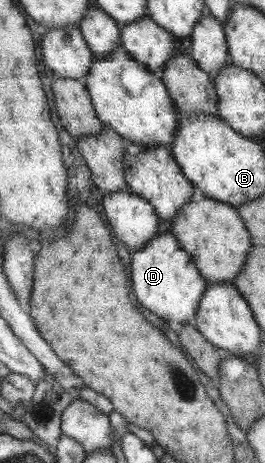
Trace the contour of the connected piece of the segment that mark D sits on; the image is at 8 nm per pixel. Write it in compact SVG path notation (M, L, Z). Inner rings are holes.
M169 231L153 237L143 248L131 255L131 277L133 277L133 295L137 301L151 311L153 315L173 321L175 325L192 323L197 313L201 296L208 287L200 270L192 261L192 256L180 248L179 242Z

